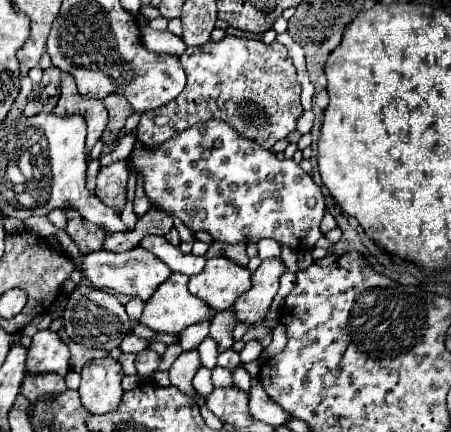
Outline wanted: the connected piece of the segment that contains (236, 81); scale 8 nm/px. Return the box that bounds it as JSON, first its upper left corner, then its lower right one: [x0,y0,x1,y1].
[136,36,304,148]

